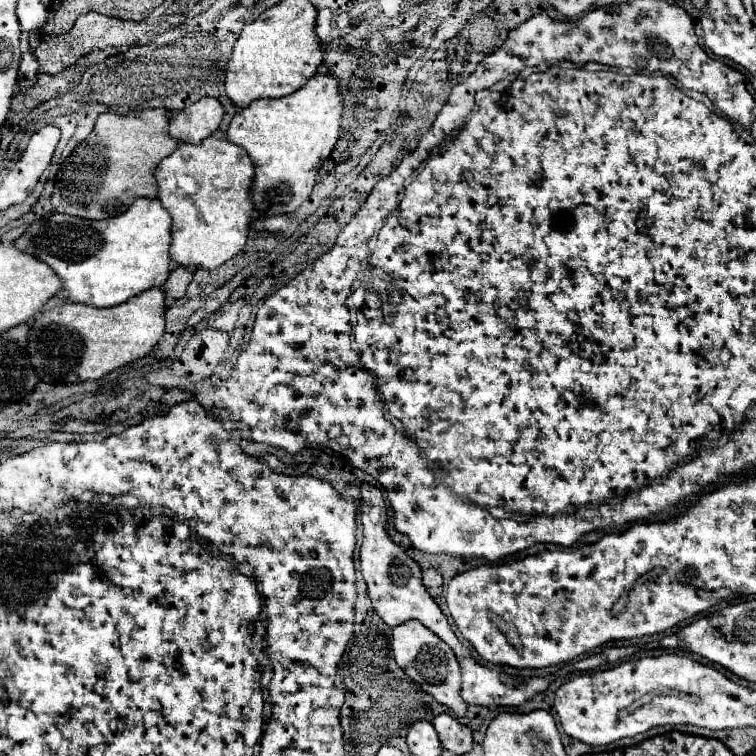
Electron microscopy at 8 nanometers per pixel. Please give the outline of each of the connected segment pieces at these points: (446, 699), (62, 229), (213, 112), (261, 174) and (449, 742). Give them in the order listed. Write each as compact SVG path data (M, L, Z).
M407 621L393 629L393 655L397 665L429 695L433 695L439 703L449 707L457 717L463 717L467 713L467 703L461 699L461 671L457 657L453 649L443 643L437 635L433 635L427 627L423 627L419 621Z
M135 199L135 203L131 203L131 207L125 213L103 221L87 221L81 217L69 217L65 213L53 213L33 223L29 231L15 241L15 247L47 263L61 277L63 289L69 291L69 297L75 303L85 303L93 307L111 307L121 305L127 299L147 289L161 287L165 283L173 267L169 257L171 227L173 227L171 215L161 205L159 199Z
M205 97L171 117L169 135L183 143L201 143L223 119L223 107L215 97Z
M319 71L291 95L259 99L237 111L229 123L227 139L241 145L253 161L253 201L261 215L291 213L311 195L317 173L339 139L341 115L343 95L339 81L329 71Z
M449 713L437 715L433 725L435 725L439 739L447 751L451 751L455 755L465 755L471 751L471 747L473 747L471 729L461 725L455 717L451 717Z

